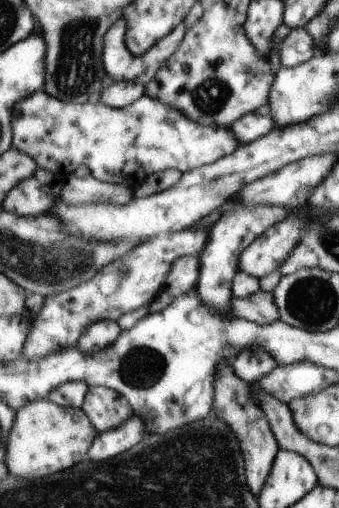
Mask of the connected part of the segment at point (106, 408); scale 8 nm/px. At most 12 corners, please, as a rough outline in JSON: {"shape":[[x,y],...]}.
{"shape":[[91,386],[83,408],[100,434],[137,414],[127,396]]}

